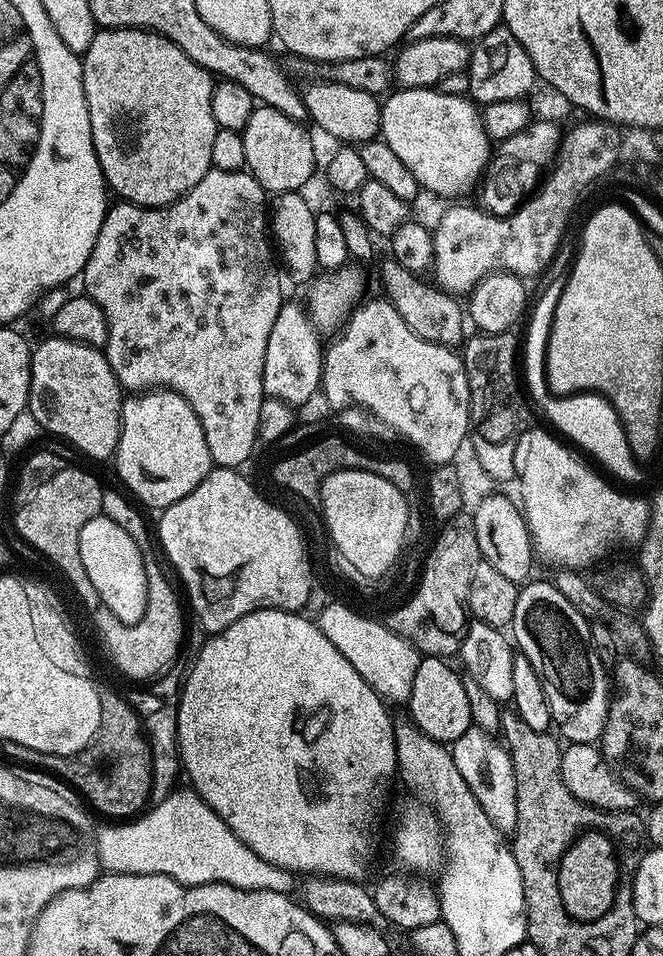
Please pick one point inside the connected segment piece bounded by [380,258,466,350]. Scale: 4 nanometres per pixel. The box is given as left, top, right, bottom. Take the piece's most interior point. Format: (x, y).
(434, 314)

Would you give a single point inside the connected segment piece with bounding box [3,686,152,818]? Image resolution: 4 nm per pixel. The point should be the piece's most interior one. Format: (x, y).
(114, 772)

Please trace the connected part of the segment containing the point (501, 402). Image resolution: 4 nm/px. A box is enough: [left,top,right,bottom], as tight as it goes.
[462,331,522,442]

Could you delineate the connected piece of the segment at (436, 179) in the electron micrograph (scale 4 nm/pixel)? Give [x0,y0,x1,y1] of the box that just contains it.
[380,87,490,198]

